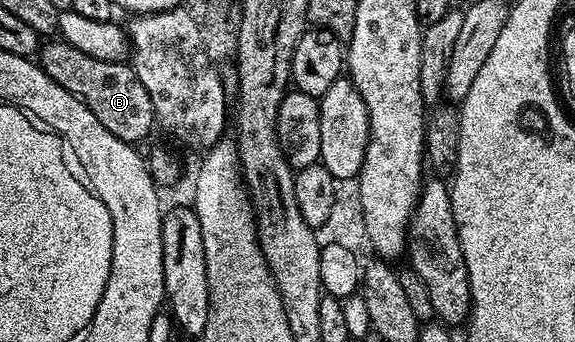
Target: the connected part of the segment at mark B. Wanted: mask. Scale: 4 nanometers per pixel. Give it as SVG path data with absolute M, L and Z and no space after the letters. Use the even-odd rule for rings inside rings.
M49 40L40 47L39 65L59 88L67 88L91 112L95 112L95 120L107 128L119 140L130 144L141 144L141 141L155 129L155 115L151 96L147 96L147 88L139 84L139 76L135 76L132 65L125 62L108 62L95 60L95 56L87 56L87 52L79 52L79 48L71 48L71 44L60 40Z

